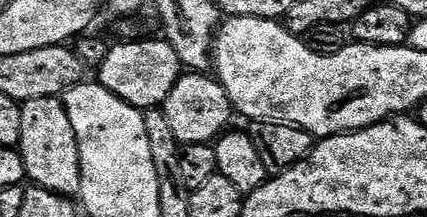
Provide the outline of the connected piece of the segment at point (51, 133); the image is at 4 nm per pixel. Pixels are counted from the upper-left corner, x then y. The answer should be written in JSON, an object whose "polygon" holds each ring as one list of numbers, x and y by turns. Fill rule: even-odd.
{"polygon":[[62,97,42,98,22,103,21,140,19,155,25,160,28,179,36,186,43,186,58,194,78,195,81,188,81,156,77,136]]}

